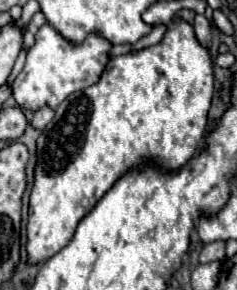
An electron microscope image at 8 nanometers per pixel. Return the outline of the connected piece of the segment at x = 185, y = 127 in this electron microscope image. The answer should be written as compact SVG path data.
M175 17L157 45L145 47L137 53L111 57L99 83L69 95L57 107L55 117L37 139L37 167L29 197L27 223L29 263L41 263L65 247L71 241L77 223L129 169L141 165L145 159L153 159L167 171L175 171L185 165L203 141L207 111L213 99L213 83L215 73L211 51L201 45L191 23Z

